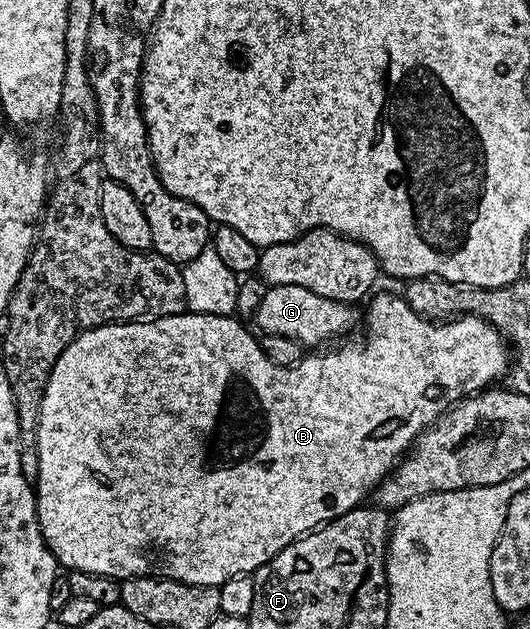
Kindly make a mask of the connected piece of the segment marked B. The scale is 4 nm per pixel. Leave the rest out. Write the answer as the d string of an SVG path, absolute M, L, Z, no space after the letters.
M377 292L377 293L376 293L376 294L375 294L375 296L373 296L373 297L372 297L372 298L371 298L371 300L369 300L369 301L368 301L368 302L367 302L367 305L368 305L368 304L369 304L369 305L368 305L368 314L366 314L366 315L365 315L365 317L364 317L364 314L363 314L363 317L362 317L362 329L363 329L363 325L364 325L364 338L362 338L362 339L361 339L361 341L348 341L348 340L345 340L345 341L344 341L344 342L343 342L343 343L340 343L340 344L344 344L344 343L345 343L345 345L340 345L340 346L338 346L338 347L337 347L337 349L332 349L332 348L333 348L333 347L328 347L328 348L325 348L325 349L324 349L324 350L323 350L323 351L312 351L312 352L309 352L309 353L308 353L308 354L307 354L307 355L306 355L306 356L304 356L304 358L302 358L302 360L300 360L300 362L299 362L299 363L297 363L297 364L296 364L296 365L291 365L291 366L290 366L290 367L278 367L278 363L270 363L270 359L266 359L266 355L265 355L265 354L264 354L264 352L263 352L263 351L262 351L262 347L261 347L261 346L260 346L260 342L259 342L259 340L257 340L257 338L256 338L256 337L255 337L255 336L254 336L254 337L253 337L253 338L252 338L252 333L253 333L253 330L252 330L252 329L251 329L251 328L249 328L249 329L250 329L250 330L248 330L248 329L247 329L247 327L246 327L246 326L244 326L244 325L247 325L247 324L245 324L245 322L244 322L244 321L243 321L243 320L240 320L240 319L237 319L237 318L236 318L236 317L235 317L235 316L232 316L232 315L229 315L229 316L227 316L227 317L223 317L223 316L222 316L222 315L206 315L206 314L205 314L205 313L194 313L194 312L191 312L191 311L185 311L185 312L183 312L183 313L179 313L179 314L178 314L178 315L170 315L170 316L169 316L169 317L153 317L153 318L151 318L151 319L141 319L141 320L138 320L138 321L122 321L122 322L119 322L119 323L117 323L117 324L115 324L115 325L99 325L99 326L98 326L98 327L94 327L94 328L93 328L93 329L88 329L88 330L87 330L87 331L86 331L86 332L85 332L85 333L79 333L79 334L78 334L78 336L76 336L76 337L75 337L75 338L74 338L74 339L73 339L73 341L72 341L72 342L71 342L71 343L70 343L70 344L68 344L68 346L67 346L67 347L66 347L66 351L62 351L62 355L58 355L58 359L57 359L57 360L56 360L56 362L55 362L55 363L54 363L54 367L53 367L53 368L52 368L52 370L51 370L51 371L50 371L50 379L49 379L49 380L48 380L48 382L47 382L47 383L46 383L46 387L45 387L45 388L44 388L44 394L43 394L43 395L42 395L42 403L41 403L41 404L40 404L40 422L39 422L39 423L38 423L38 427L37 427L37 428L36 428L36 450L37 450L37 451L38 451L38 475L37 475L37 476L36 476L36 479L35 479L35 482L34 482L34 492L35 492L35 495L36 495L36 514L37 514L37 515L38 515L38 523L39 523L39 524L40 524L40 526L41 526L41 527L42 527L42 535L43 535L43 536L44 536L44 542L45 542L45 543L47 543L47 544L48 544L48 549L49 549L49 550L50 550L50 551L51 551L51 553L53 553L53 554L54 554L54 555L55 555L55 557L56 557L56 559L57 559L57 562L59 562L59 564L60 564L60 565L61 565L61 566L63 566L63 568L64 568L64 565L65 565L65 567L66 567L66 568L65 568L65 570L68 570L68 571L71 571L71 570L73 570L73 569L77 569L77 570L78 570L78 571L86 571L86 572L87 572L87 573L97 573L97 574L98 574L98 575L106 575L106 576L107 576L107 577L115 577L115 578L117 578L117 579L127 579L127 578L129 578L129 577L168 577L168 578L170 578L170 579L171 579L171 580L172 580L172 581L181 581L181 582L182 582L182 583L186 583L186 584L187 584L187 585L214 585L214 586L217 586L217 587L219 587L219 586L222 586L222 585L224 585L224 584L226 584L226 583L227 583L227 581L228 581L228 580L230 580L230 579L234 579L234 577L235 577L235 576L242 576L242 575L244 575L244 574L253 574L253 573L255 573L255 571L256 571L256 569L257 569L257 568L258 568L258 567L262 567L262 566L263 566L263 565L264 565L264 564L265 564L265 563L267 563L267 562L268 562L268 561L269 561L269 560L270 560L270 559L274 559L274 555L278 555L278 551L282 551L282 550L283 550L283 549L284 549L284 548L285 548L285 547L287 547L287 546L288 546L288 545L289 545L289 544L290 544L290 543L294 543L294 542L295 542L295 541L297 541L297 539L298 539L298 538L300 538L300 537L303 537L303 536L304 536L304 534L305 534L305 533L310 533L310 532L312 532L312 530L314 530L314 529L318 529L318 528L320 528L320 526L321 526L321 525L326 525L326 524L328 524L328 522L329 522L329 521L333 521L333 520L334 520L334 519L338 519L338 518L339 518L339 517L341 517L341 516L342 516L342 515L346 515L346 511L350 511L350 510L351 510L351 509L354 509L354 508L357 508L357 506L359 506L359 505L360 505L360 504L361 504L361 502L363 502L363 501L360 501L360 500L362 500L362 499L363 499L363 497L364 497L364 496L366 496L366 495L367 495L367 493L368 493L368 496L369 496L369 494L371 494L371 493L372 493L372 492L373 492L373 490L375 490L375 488L376 488L376 486L377 486L377 485L379 485L379 484L380 484L380 482L381 482L381 481L383 481L383 480L384 480L384 478L385 478L385 477L387 477L387 476L388 476L388 474L389 474L389 473L391 473L391 472L392 472L392 470L393 470L393 469L395 469L395 468L396 468L396 466L397 466L397 465L399 465L399 464L400 464L400 458L401 458L401 457L403 457L403 456L404 456L404 454L405 454L405 453L407 453L407 452L408 452L408 450L409 450L409 449L411 449L411 448L412 448L412 445L413 445L413 444L414 444L414 442L415 442L415 441L416 441L416 438L417 438L417 437L419 437L419 436L420 436L420 434L421 434L421 433L423 433L423 432L424 432L424 430L425 430L425 429L427 429L427 428L428 428L428 426L430 426L430 425L432 425L432 424L434 424L434 423L435 423L435 422L436 422L436 421L437 421L437 420L438 420L438 418L440 418L440 416L442 416L442 415L443 415L443 413L445 413L445 411L446 411L446 410L448 410L448 409L451 409L451 408L452 408L452 406L453 406L453 405L455 405L455 404L456 404L456 402L457 402L457 401L459 401L459 400L460 400L460 398L461 398L461 397L470 397L470 396L472 396L472 394L474 394L474 393L478 393L478 392L481 392L481 391L483 391L483 390L485 390L485 389L487 389L487 388L489 388L489 387L492 387L492 386L495 386L495 385L496 385L496 384L497 384L497 382L499 382L499 381L496 381L496 380L498 380L498 379L499 379L499 377L500 377L500 376L502 376L502 375L503 375L503 373L504 373L504 376L505 376L505 374L507 374L507 373L508 373L508 372L509 372L509 369L510 369L510 349L509 349L509 346L508 346L508 345L507 345L507 344L506 344L506 342L505 342L505 340L504 340L504 338L503 338L503 337L501 337L501 335L500 335L500 332L498 332L498 330L496 330L496 329L495 329L495 328L494 328L494 327L493 327L493 326L492 326L492 324L490 324L490 322L489 322L489 321L484 321L484 320L483 320L483 319L481 319L481 317L470 317L470 316L467 316L467 315L461 315L461 316L459 316L459 317L453 317L453 318L451 318L451 319L444 319L444 320L441 320L441 321L440 321L440 322L439 322L439 323L437 323L437 322L434 322L434 321L429 321L429 320L428 320L428 318L427 318L427 317L419 317L419 315L418 315L418 314L417 314L417 313L416 313L416 312L415 312L415 311L413 311L413 309L412 309L412 308L410 308L410 306L408 306L408 304L406 304L406 303L405 303L405 302L404 302L404 299L403 299L403 296L400 296L400 295L397 295L397 294L396 294L396 297L395 297L395 295L394 295L394 294L392 294L392 293L380 293L380 294L379 294L379 293L380 293L380 292Z

